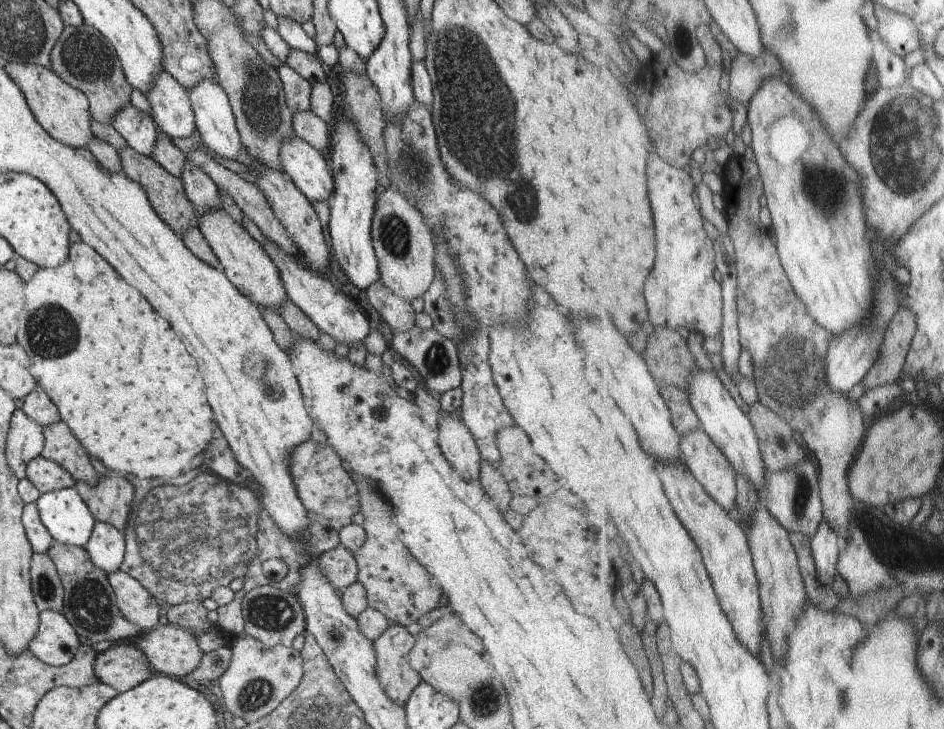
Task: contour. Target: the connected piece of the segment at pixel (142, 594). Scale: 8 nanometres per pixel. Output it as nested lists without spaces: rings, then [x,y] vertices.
[[[121,569],[108,574],[107,578],[116,594],[118,608],[130,624],[136,624],[144,634],[159,624],[156,599],[138,580]]]

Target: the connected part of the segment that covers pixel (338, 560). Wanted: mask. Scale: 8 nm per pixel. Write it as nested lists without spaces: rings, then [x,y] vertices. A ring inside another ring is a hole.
[[[340,544],[332,550],[327,550],[319,556],[322,574],[332,582],[334,590],[348,588],[357,580],[358,562],[355,554]]]

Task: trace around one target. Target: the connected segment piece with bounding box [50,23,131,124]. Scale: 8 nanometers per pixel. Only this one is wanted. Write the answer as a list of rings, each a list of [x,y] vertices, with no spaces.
[[[89,24],[63,28],[50,52],[50,66],[62,80],[88,97],[91,118],[98,122],[110,123],[114,114],[131,102],[131,86],[126,80],[116,49],[97,28]]]

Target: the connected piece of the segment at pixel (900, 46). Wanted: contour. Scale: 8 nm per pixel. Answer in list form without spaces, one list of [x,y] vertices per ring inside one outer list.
[[[882,3],[876,4],[876,16],[879,20],[878,30],[894,52],[904,57],[922,49],[923,34],[912,16],[886,8]]]

